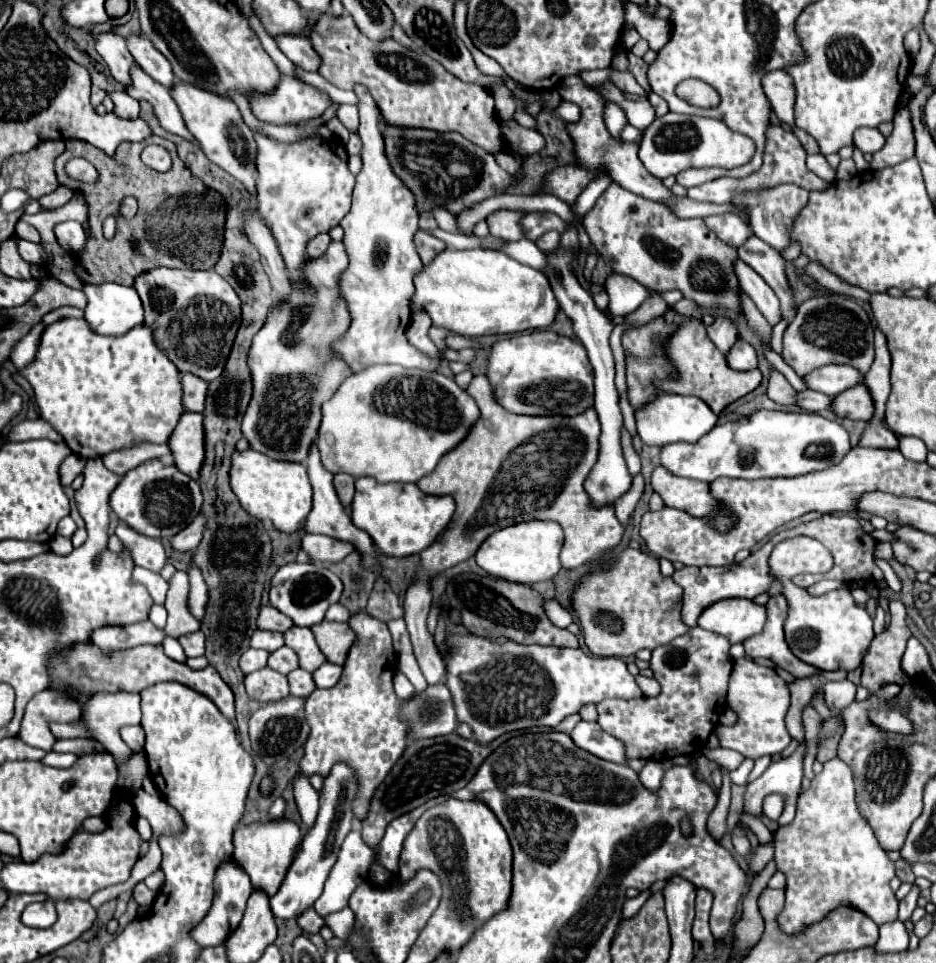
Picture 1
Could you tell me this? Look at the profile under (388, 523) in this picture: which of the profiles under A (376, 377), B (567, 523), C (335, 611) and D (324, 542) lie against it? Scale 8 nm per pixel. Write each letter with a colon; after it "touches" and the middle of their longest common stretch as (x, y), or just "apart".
A: touches (386, 482)
B: touches (450, 520)
C: apart
D: apart

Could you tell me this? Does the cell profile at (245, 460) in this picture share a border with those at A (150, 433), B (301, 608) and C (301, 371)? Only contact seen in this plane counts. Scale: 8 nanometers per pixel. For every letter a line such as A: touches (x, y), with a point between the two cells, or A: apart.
A: apart
B: apart
C: touches (274, 458)

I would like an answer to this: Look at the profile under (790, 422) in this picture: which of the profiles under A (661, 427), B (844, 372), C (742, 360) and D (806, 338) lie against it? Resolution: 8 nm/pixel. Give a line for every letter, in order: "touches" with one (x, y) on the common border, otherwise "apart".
A: touches (688, 442)
B: apart
C: apart
D: apart

